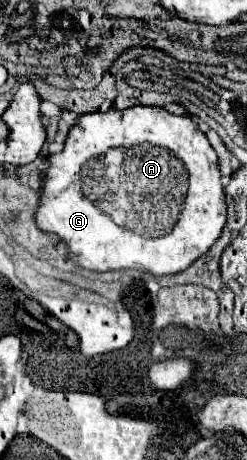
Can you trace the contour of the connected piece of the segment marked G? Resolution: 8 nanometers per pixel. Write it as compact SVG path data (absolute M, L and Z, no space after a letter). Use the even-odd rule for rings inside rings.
M136 105L124 111L108 109L106 113L96 111L80 115L74 127L70 127L64 149L60 153L48 155L48 169L44 171L44 185L34 221L40 231L58 235L60 241L68 247L70 259L84 269L98 273L114 269L138 269L156 277L180 273L216 243L226 223L226 199L218 171L218 157L206 135L188 115L172 115L162 107ZM142 143L150 143L150 147L166 147L166 151L170 151L170 155L178 155L178 163L186 167L186 207L182 207L182 215L178 215L178 223L174 223L170 235L138 235L138 231L130 231L130 227L122 227L122 223L114 223L110 215L102 215L102 211L98 211L98 207L86 199L86 195L90 195L90 187L94 187L94 179L98 179L98 175L90 175L90 159L98 159L98 155L102 155L102 151L110 151L110 147L142 147Z

